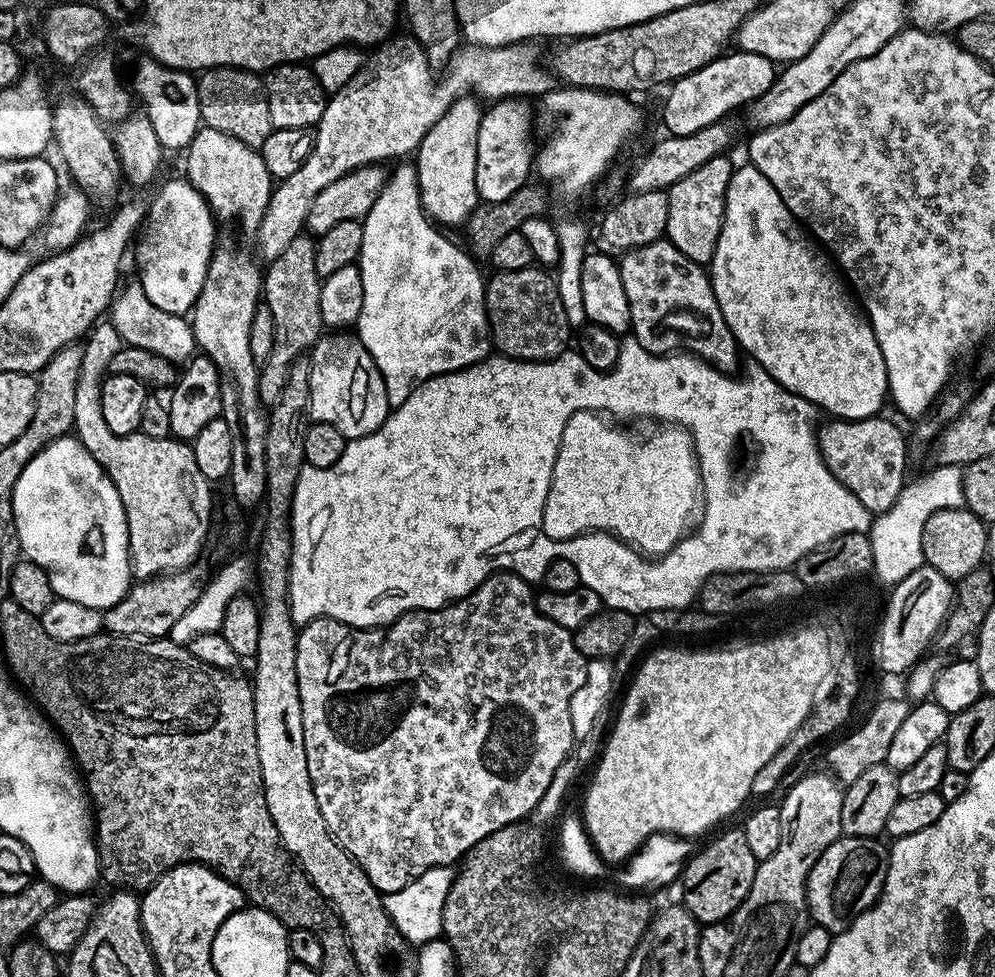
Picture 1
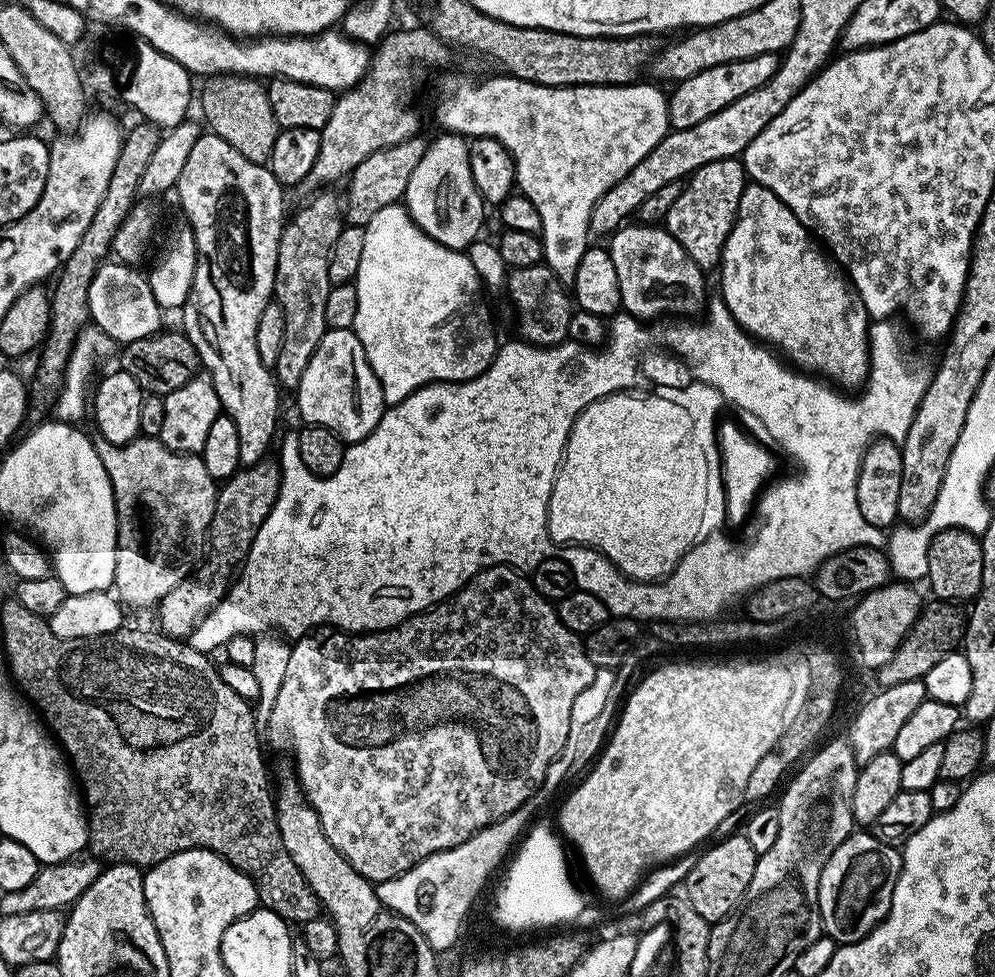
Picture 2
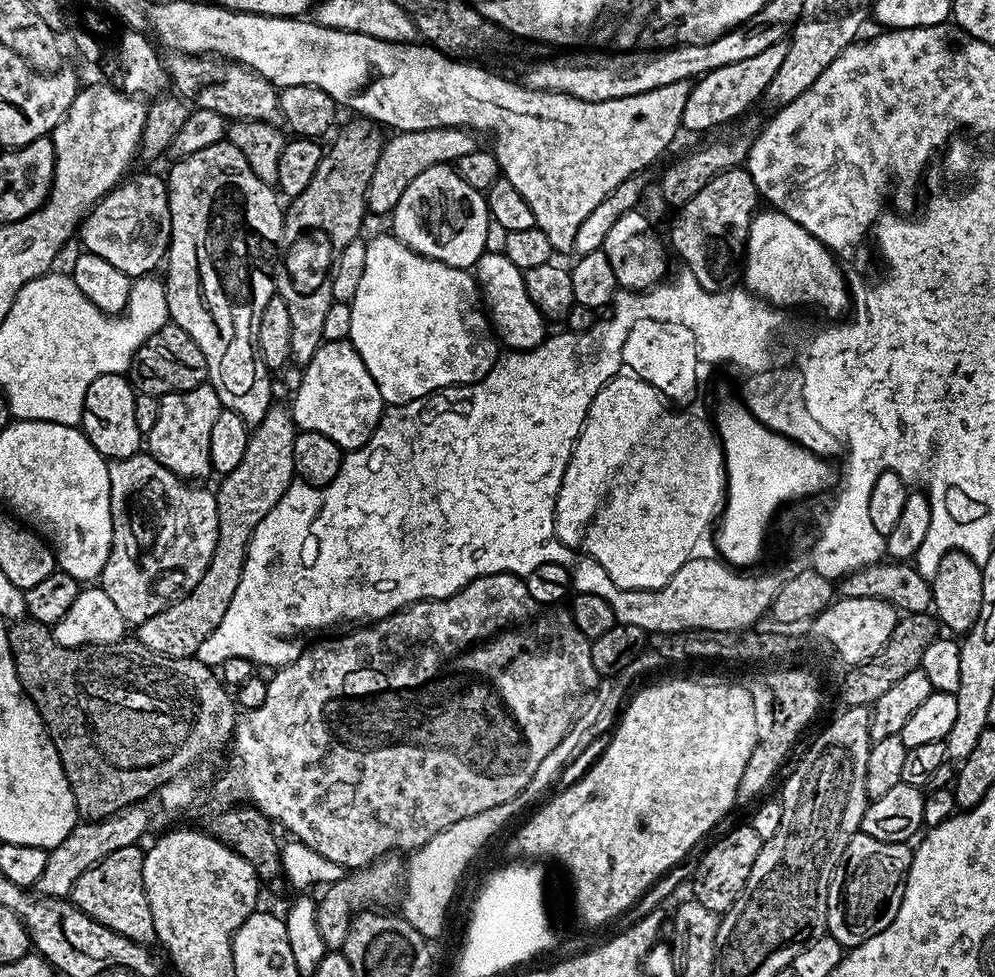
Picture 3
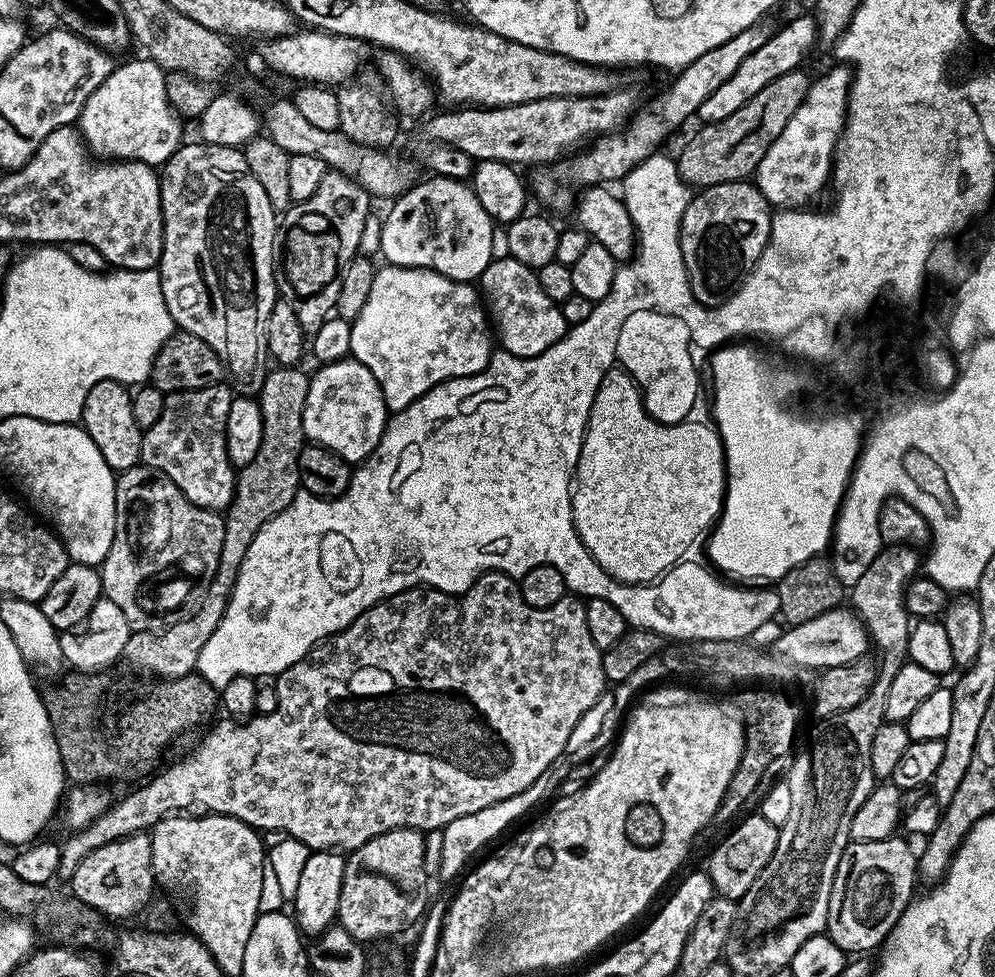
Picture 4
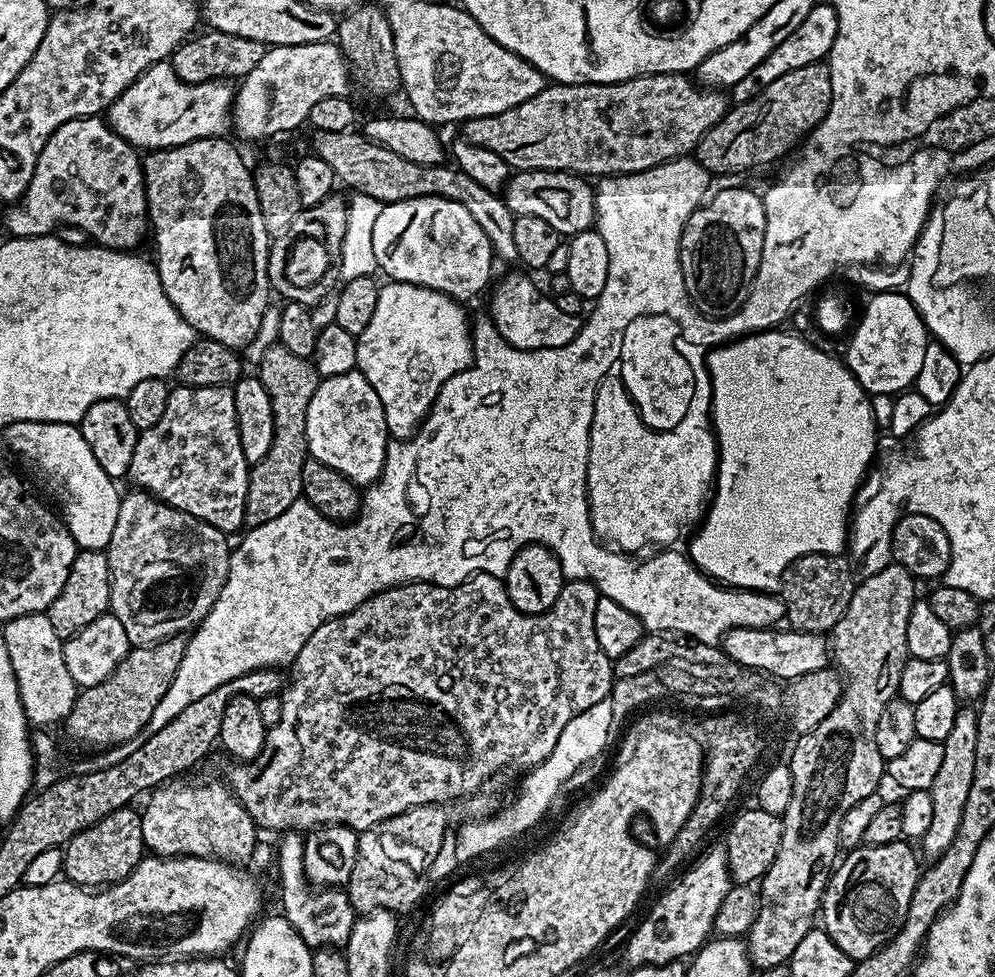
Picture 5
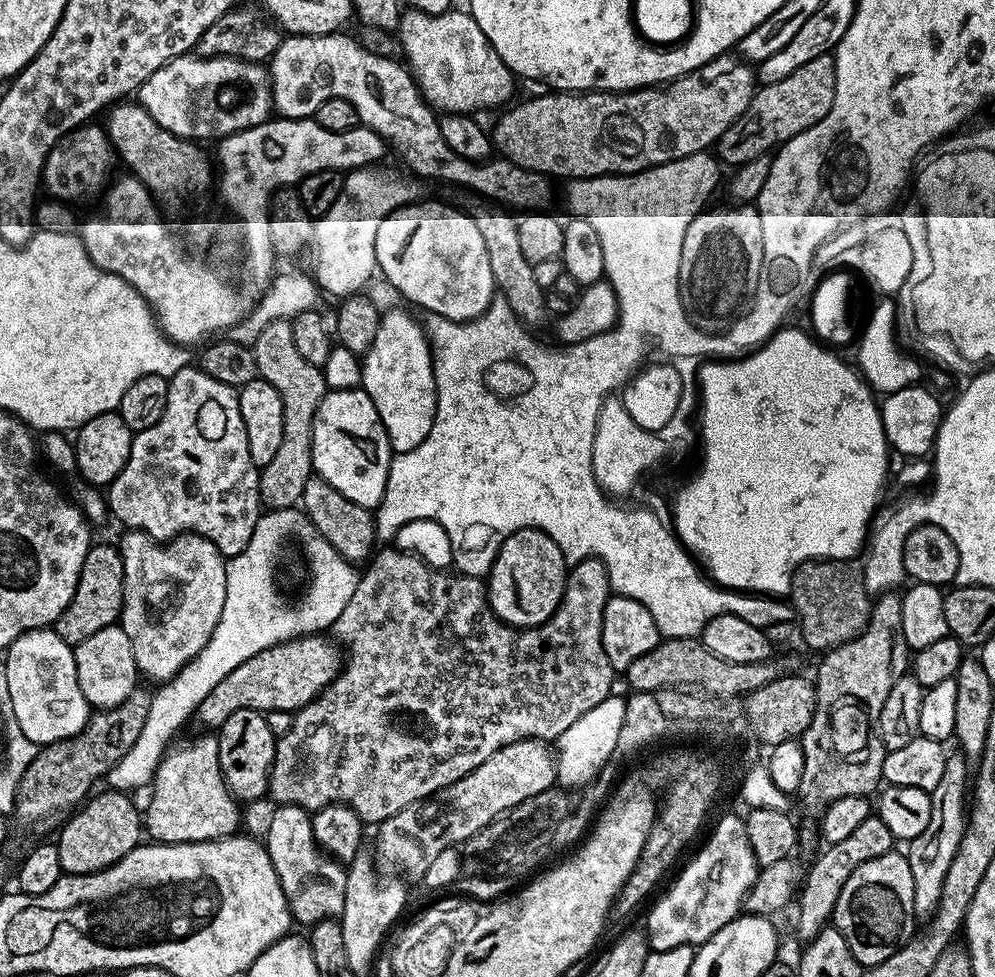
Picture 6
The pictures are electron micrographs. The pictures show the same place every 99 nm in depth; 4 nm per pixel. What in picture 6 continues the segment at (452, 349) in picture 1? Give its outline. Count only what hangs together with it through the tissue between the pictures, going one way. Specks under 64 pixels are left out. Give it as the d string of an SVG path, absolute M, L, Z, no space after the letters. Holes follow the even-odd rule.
M400 306L385 311L380 318L378 335L374 337L370 350L364 353L362 363L363 390L370 394L370 402L374 402L378 418L382 418L382 426L393 453L414 450L430 434L436 413L436 365L432 362L432 346L428 342L423 323L419 319L415 320L410 313L403 312Z

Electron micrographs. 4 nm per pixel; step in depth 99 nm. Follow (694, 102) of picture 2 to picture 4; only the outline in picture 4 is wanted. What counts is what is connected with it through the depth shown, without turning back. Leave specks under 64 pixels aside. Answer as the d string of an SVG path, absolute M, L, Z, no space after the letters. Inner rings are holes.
M801 14L781 25L777 32L773 31L769 35L766 42L762 42L762 46L758 46L758 50L754 50L754 54L750 54L750 58L743 60L735 74L726 78L726 82L722 82L722 86L718 86L718 90L714 90L714 94L710 94L706 102L702 102L698 113L701 121L713 124L722 118L730 118L730 114L734 114L734 110L739 110L741 106L746 106L746 102L750 102L750 98L754 98L758 90L766 90L770 82L782 78L782 74L797 71L803 65L800 63L811 54L812 47L818 44L815 19L811 15Z

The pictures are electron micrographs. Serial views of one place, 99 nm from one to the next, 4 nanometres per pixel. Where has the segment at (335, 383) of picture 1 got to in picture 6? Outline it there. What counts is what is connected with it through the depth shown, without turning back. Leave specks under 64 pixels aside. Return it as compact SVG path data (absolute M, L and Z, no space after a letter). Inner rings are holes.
M363 387L329 390L325 394L318 414L314 414L312 466L315 475L326 478L326 482L330 482L338 494L346 494L350 502L375 510L384 497L393 455L382 418L378 418L378 410Z

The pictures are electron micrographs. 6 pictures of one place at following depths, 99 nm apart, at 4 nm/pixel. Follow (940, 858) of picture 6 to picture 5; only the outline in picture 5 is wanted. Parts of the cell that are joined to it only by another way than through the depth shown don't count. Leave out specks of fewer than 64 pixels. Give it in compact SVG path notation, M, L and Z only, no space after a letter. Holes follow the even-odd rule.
M964 706L957 711L954 726L942 743L942 763L930 789L934 814L926 834L918 840L919 851L922 856L924 851L925 861L928 862L937 860L946 846L954 842L954 834L958 834L958 822L962 822L962 810L966 807L966 797L970 795L970 782L974 782L974 758L978 750L978 712L975 707Z

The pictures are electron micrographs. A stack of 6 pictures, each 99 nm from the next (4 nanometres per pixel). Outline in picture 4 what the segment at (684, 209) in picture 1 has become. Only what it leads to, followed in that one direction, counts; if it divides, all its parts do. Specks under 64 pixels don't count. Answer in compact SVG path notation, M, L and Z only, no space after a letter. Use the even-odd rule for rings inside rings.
M748 180L722 182L718 186L701 188L691 197L682 214L680 242L690 290L702 306L717 308L731 298L747 281L760 256L766 251L772 233L774 212L755 183Z

